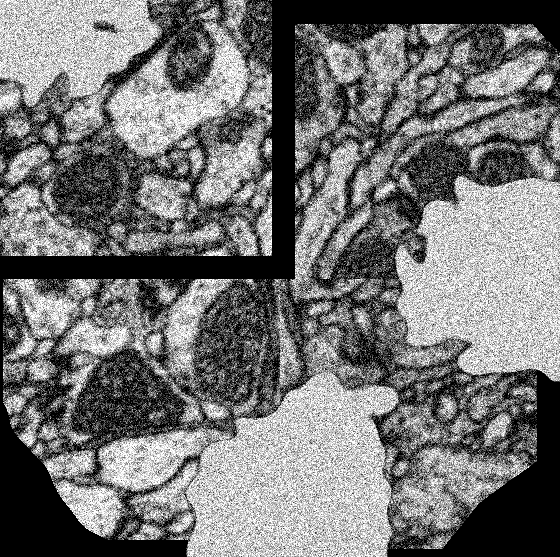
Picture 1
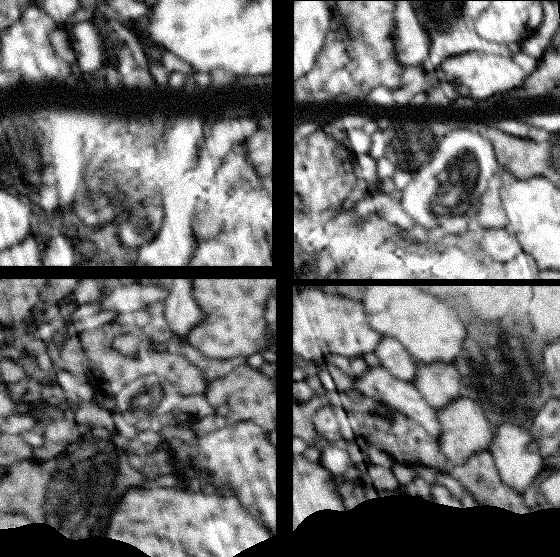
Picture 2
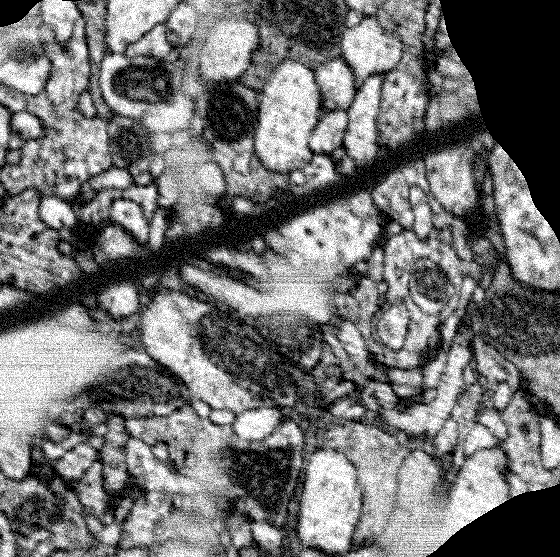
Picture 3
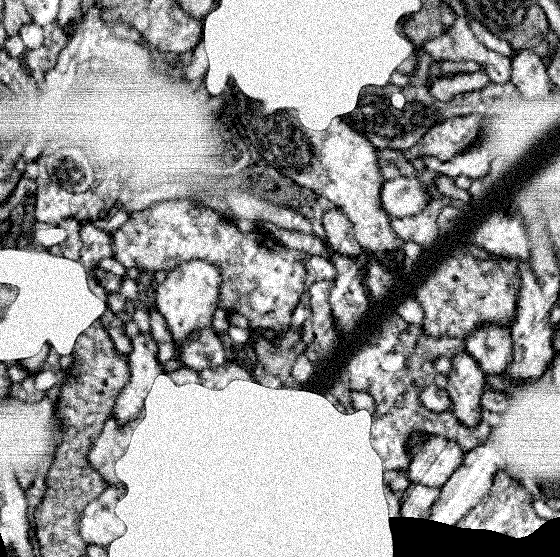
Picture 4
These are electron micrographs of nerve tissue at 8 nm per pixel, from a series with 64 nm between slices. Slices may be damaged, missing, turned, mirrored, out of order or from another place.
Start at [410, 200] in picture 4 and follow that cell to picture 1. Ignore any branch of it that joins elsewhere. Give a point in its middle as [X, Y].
[240, 230]

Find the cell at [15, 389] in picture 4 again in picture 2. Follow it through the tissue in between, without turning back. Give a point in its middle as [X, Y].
[379, 478]

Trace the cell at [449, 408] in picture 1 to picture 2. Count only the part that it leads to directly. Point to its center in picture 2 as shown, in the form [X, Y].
[301, 392]

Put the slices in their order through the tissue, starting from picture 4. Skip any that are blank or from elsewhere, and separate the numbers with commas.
4, 3, 2, 1

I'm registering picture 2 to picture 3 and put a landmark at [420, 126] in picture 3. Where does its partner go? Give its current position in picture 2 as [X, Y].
[371, 446]

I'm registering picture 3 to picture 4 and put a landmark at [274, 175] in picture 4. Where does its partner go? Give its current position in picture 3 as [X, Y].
[235, 310]

